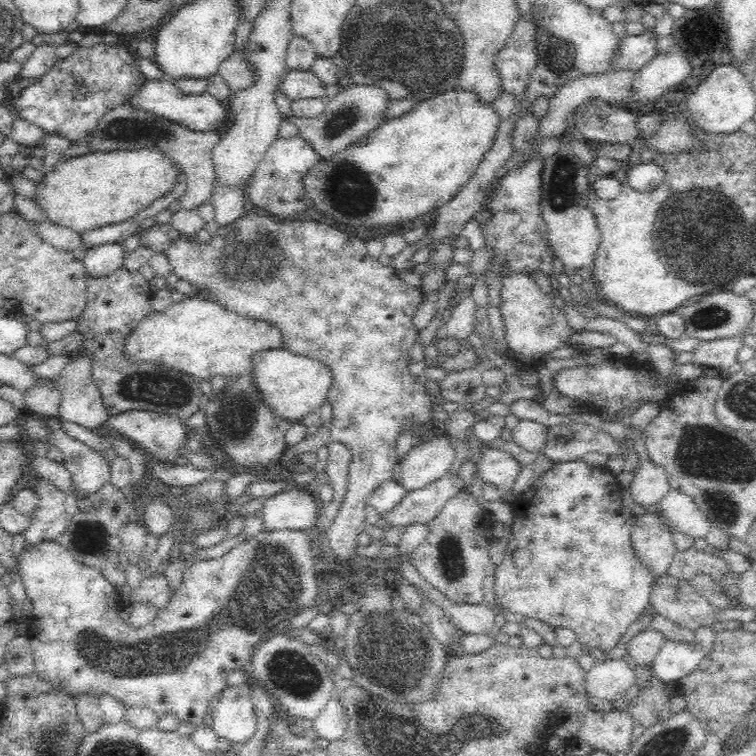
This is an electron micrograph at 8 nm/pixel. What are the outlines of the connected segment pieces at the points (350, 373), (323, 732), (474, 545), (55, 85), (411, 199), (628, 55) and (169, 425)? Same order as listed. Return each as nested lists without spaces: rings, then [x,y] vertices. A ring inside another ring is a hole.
[[[246,213],[236,223],[228,224],[226,227],[220,227],[215,234],[212,235],[211,241],[208,244],[199,244],[197,242],[189,242],[184,238],[172,242],[162,253],[170,261],[171,272],[178,276],[179,279],[190,282],[195,288],[208,290],[209,294],[214,294],[215,298],[219,300],[223,306],[229,310],[238,311],[239,314],[247,315],[249,318],[267,319],[271,323],[278,323],[282,329],[282,337],[284,337],[284,346],[288,347],[294,353],[315,356],[317,359],[323,359],[332,371],[332,384],[328,390],[327,400],[332,409],[332,418],[330,423],[330,438],[331,441],[344,442],[351,453],[351,461],[349,464],[348,478],[349,485],[347,486],[347,493],[342,500],[341,507],[338,509],[338,514],[332,519],[330,526],[327,528],[326,542],[331,552],[331,560],[329,566],[338,568],[340,564],[353,563],[358,555],[358,535],[363,532],[366,523],[364,510],[369,502],[369,496],[372,490],[383,482],[390,482],[393,484],[394,466],[396,466],[397,452],[395,442],[400,436],[402,426],[410,426],[415,428],[421,423],[432,422],[432,400],[429,387],[427,387],[420,379],[416,378],[408,371],[408,364],[413,362],[409,356],[409,349],[418,339],[418,331],[413,326],[413,313],[417,313],[418,306],[423,300],[421,289],[414,286],[413,288],[407,287],[398,273],[394,271],[391,265],[383,266],[378,259],[372,258],[364,242],[358,238],[348,236],[346,232],[332,228],[329,223],[320,224],[320,222],[312,221],[293,221],[293,222],[280,222],[272,216],[260,216],[257,213]]]
[[[335,696],[326,702],[324,710],[312,725],[314,734],[329,742],[341,738],[348,728],[348,718],[345,717],[344,708]]]
[[[460,491],[446,502],[438,515],[424,523],[425,539],[406,557],[416,567],[418,574],[446,601],[453,605],[483,604],[495,612],[502,612],[493,587],[495,565],[489,555],[489,546],[493,543],[491,529],[482,526],[485,512],[471,493]]]
[[[103,42],[94,46],[78,45],[71,56],[56,62],[38,82],[26,84],[26,88],[10,98],[10,110],[17,118],[42,127],[46,134],[62,134],[69,142],[76,142],[96,126],[107,110],[124,105],[124,98],[132,94],[132,86],[143,80],[136,57],[124,45],[112,47]]]
[[[462,88],[440,91],[435,97],[427,98],[416,103],[412,110],[401,114],[399,117],[389,116],[386,122],[380,123],[374,130],[371,130],[366,136],[357,143],[354,143],[347,149],[333,154],[329,160],[320,161],[314,166],[309,174],[306,174],[304,181],[308,190],[308,195],[313,199],[316,208],[324,210],[330,222],[340,222],[342,225],[364,226],[366,228],[384,227],[393,225],[396,229],[398,224],[406,221],[413,221],[416,218],[426,216],[433,210],[438,210],[445,206],[456,196],[458,192],[466,185],[466,182],[472,178],[472,175],[479,168],[484,154],[491,149],[494,144],[498,125],[500,124],[500,116],[494,108],[494,103],[486,102],[479,94]]]
[[[650,29],[636,36],[626,35],[617,44],[609,65],[614,70],[636,70],[658,54],[657,39]]]
[[[136,409],[110,415],[107,428],[108,430],[116,430],[122,436],[133,440],[136,445],[141,446],[141,449],[146,450],[148,455],[152,455],[152,459],[159,462],[172,463],[179,456],[182,446],[185,445],[188,426],[187,423],[172,415]]]

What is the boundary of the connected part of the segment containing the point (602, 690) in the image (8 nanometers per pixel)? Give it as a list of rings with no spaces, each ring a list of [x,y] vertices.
[[[614,658],[614,660],[600,660],[586,672],[584,685],[589,698],[617,701],[625,697],[627,691],[635,684],[635,669],[628,662]]]

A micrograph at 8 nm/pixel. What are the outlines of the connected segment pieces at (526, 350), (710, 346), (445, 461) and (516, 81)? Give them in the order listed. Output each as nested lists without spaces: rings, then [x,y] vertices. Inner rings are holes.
[[[512,274],[502,281],[499,290],[502,317],[504,318],[504,336],[506,344],[514,354],[521,354],[524,360],[535,359],[531,367],[536,368],[546,356],[556,348],[566,346],[574,330],[566,323],[561,311],[554,305],[550,294],[542,292],[534,279],[525,274]]]
[[[738,337],[699,341],[690,351],[692,364],[727,370],[737,363],[737,354],[742,346],[743,339]]]
[[[432,436],[412,448],[403,458],[398,485],[404,492],[428,486],[446,474],[455,456],[448,436]]]
[[[529,17],[517,20],[505,45],[494,53],[493,65],[500,77],[501,88],[518,102],[536,64],[535,28]]]

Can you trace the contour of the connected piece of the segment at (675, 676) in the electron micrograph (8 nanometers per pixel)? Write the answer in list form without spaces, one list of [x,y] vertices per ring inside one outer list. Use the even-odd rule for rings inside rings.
[[[667,638],[653,662],[653,670],[665,684],[675,683],[697,670],[704,658],[704,648],[697,639],[688,642]]]

